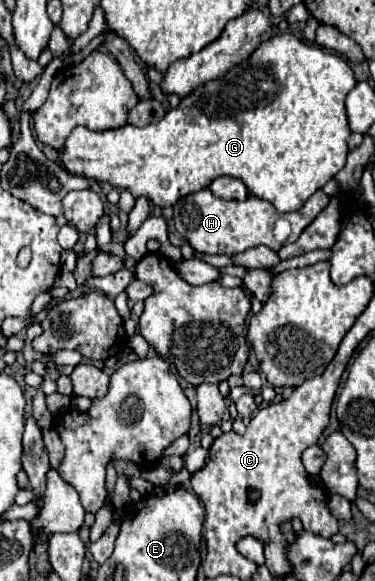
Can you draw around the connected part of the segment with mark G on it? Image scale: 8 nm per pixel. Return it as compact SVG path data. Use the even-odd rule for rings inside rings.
M275 34L269 40L261 42L261 46L247 60L243 60L239 66L233 66L225 76L221 76L217 80L211 80L211 82L207 82L203 86L197 86L191 94L183 96L181 102L179 102L179 106L177 108L171 108L163 116L163 120L159 124L149 124L145 128L137 128L137 126L127 124L127 126L115 128L115 130L105 130L105 132L93 132L93 130L87 130L83 126L75 128L71 132L71 136L67 138L67 142L65 142L65 148L59 152L61 154L61 162L65 164L65 170L71 172L71 174L81 174L81 176L93 178L97 182L109 182L111 186L125 188L135 198L145 196L147 200L151 200L159 208L173 206L179 198L187 196L191 192L197 192L197 190L207 188L219 176L233 176L233 178L241 178L247 184L247 188L249 188L249 192L253 196L271 202L277 208L277 212L283 212L283 214L285 212L293 212L293 210L299 210L305 204L305 200L315 190L323 188L345 166L345 158L347 158L347 152L349 152L347 150L347 140L349 140L349 134L351 134L349 124L347 124L347 114L345 114L345 96L347 96L347 92L355 84L357 82L355 82L353 70L337 54L323 52L323 48L319 48L319 46L309 46L309 44L301 42L293 34Z

